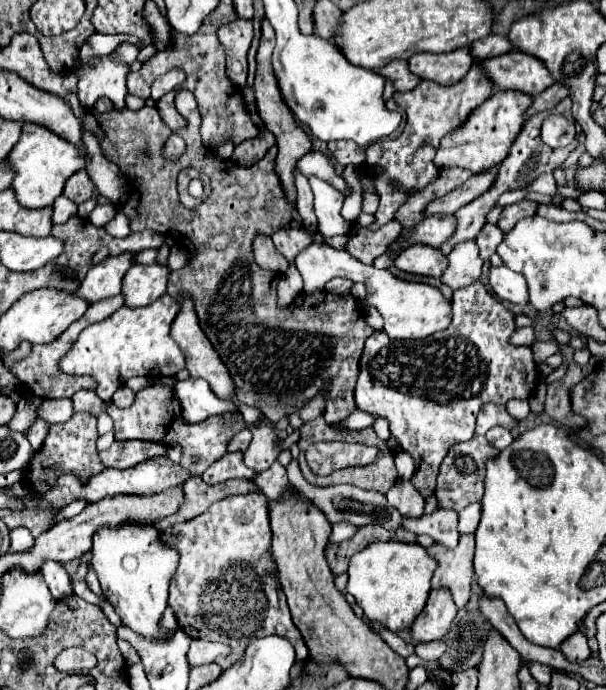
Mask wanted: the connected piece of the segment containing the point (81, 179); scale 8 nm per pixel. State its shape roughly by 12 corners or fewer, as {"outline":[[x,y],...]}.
{"outline":[[85,170],[75,172],[63,196],[81,204],[93,196],[93,182]]}

